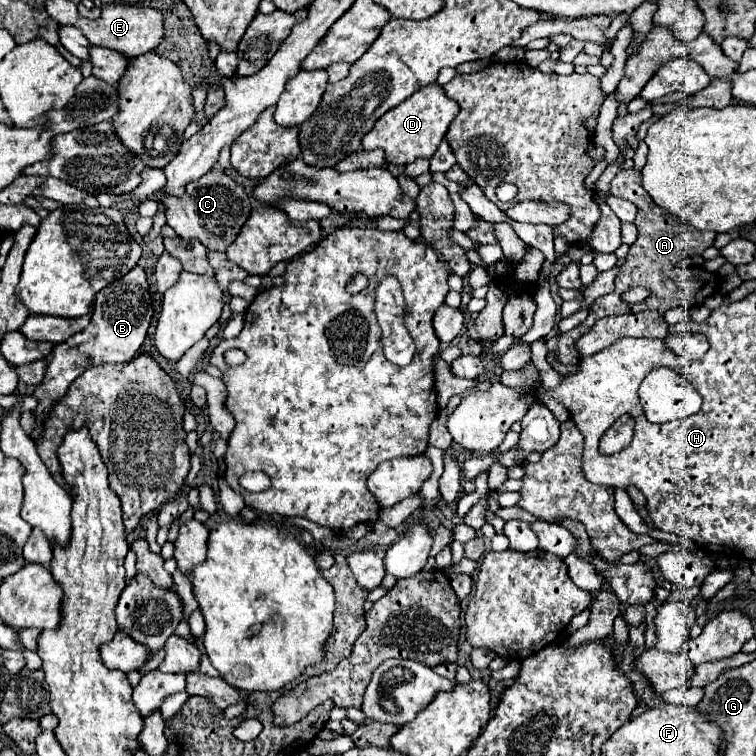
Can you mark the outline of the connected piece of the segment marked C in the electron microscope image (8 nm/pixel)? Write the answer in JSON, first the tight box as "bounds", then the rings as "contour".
{"bounds":[161,170,251,252],"contour":[[[215,170],[201,176],[197,182],[189,182],[185,198],[169,198],[167,194],[163,194],[161,202],[167,206],[167,224],[181,238],[199,240],[207,250],[215,252],[225,252],[227,246],[233,244],[241,226],[251,214],[251,198],[245,188],[229,174],[219,174]]]}

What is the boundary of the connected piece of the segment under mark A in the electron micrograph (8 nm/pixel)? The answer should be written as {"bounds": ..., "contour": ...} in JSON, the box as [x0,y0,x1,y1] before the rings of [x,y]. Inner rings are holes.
{"bounds":[545,168,719,366],"contour":[[[635,168],[631,170],[621,170],[613,182],[611,182],[611,194],[613,196],[619,196],[619,198],[625,198],[625,200],[631,200],[635,202],[635,206],[639,208],[637,210],[637,218],[635,218],[635,226],[639,230],[639,236],[637,240],[631,244],[631,250],[625,258],[625,264],[621,266],[617,278],[615,278],[615,292],[607,294],[607,296],[601,296],[593,302],[593,308],[591,308],[591,314],[585,322],[581,322],[575,330],[567,332],[567,334],[559,334],[559,336],[553,336],[549,338],[545,344],[549,348],[549,352],[555,354],[555,360],[559,360],[561,364],[569,366],[569,364],[577,364],[579,360],[579,354],[577,350],[573,348],[573,342],[575,338],[579,338],[587,328],[591,328],[599,318],[603,316],[613,316],[613,314],[633,314],[633,312],[641,312],[641,310],[657,310],[657,312],[667,312],[669,308],[675,308],[675,306],[685,306],[685,308],[691,308],[695,306],[699,300],[705,300],[707,296],[711,296],[719,282],[705,282],[705,292],[685,292],[681,290],[679,286],[679,280],[677,276],[673,274],[675,266],[689,258],[689,256],[695,256],[695,254],[703,254],[705,248],[709,248],[715,240],[715,234],[713,232],[707,232],[707,230],[697,230],[693,226],[689,226],[687,222],[681,222],[679,218],[673,218],[671,214],[667,214],[665,210],[661,210],[653,198],[643,190],[641,186],[641,172],[637,172]],[[633,286],[645,286],[651,294],[647,300],[639,302],[639,304],[629,304],[625,302],[621,296],[623,292],[631,290]]]}

